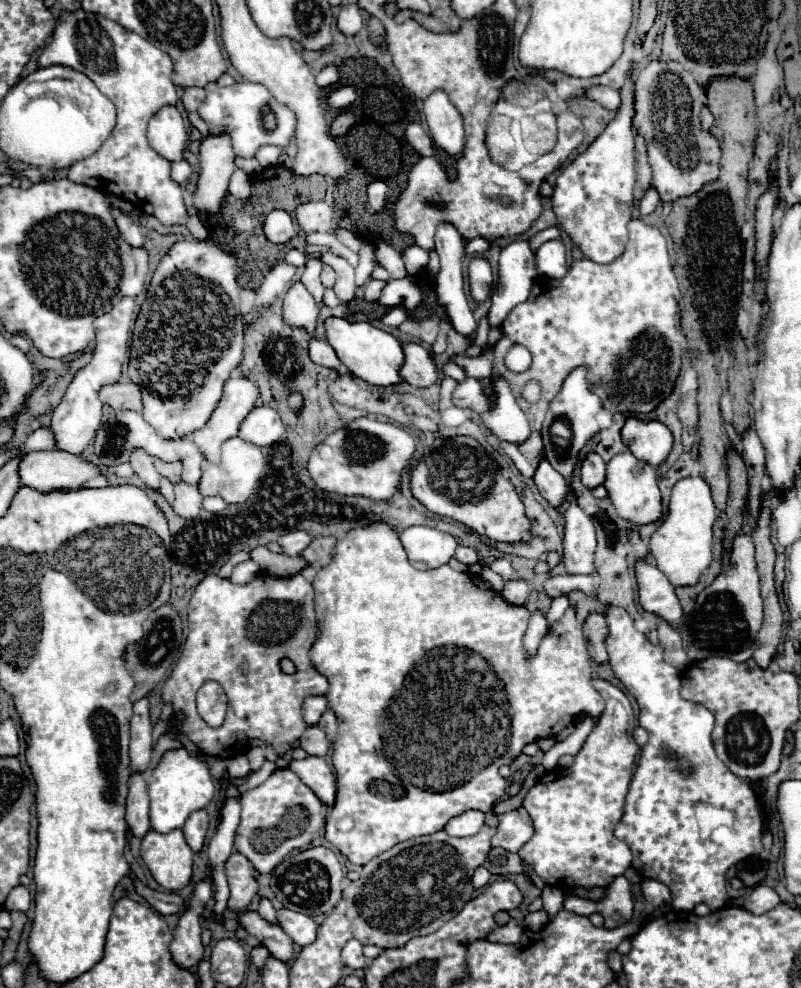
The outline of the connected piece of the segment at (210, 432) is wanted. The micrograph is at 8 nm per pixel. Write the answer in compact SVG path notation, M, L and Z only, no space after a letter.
M238 376L238 378L230 378L226 384L224 384L224 394L220 398L220 402L216 404L210 420L204 424L204 428L196 430L194 432L194 444L200 448L202 456L206 460L210 460L212 464L218 464L220 462L220 446L238 434L238 428L242 424L242 420L248 416L248 412L256 406L256 398L258 398L258 386L244 378L244 376Z

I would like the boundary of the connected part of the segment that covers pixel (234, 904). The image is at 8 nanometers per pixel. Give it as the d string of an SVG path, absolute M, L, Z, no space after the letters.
M234 852L226 862L226 876L230 884L230 900L228 908L232 910L246 910L250 900L258 894L258 884L252 876L252 864L246 856Z

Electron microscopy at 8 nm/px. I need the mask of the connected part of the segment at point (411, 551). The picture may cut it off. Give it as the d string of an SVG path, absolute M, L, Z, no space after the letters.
M410 526L398 536L410 564L418 570L430 570L448 564L458 546L458 542L448 532L428 526Z

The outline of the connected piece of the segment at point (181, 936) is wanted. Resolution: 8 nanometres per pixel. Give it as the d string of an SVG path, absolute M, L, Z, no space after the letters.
M210 880L196 884L190 908L182 912L178 926L174 928L174 940L170 944L170 952L172 952L172 960L180 964L180 968L184 970L194 968L202 960L204 946L200 942L200 932L202 932L204 908L210 896L212 896Z

